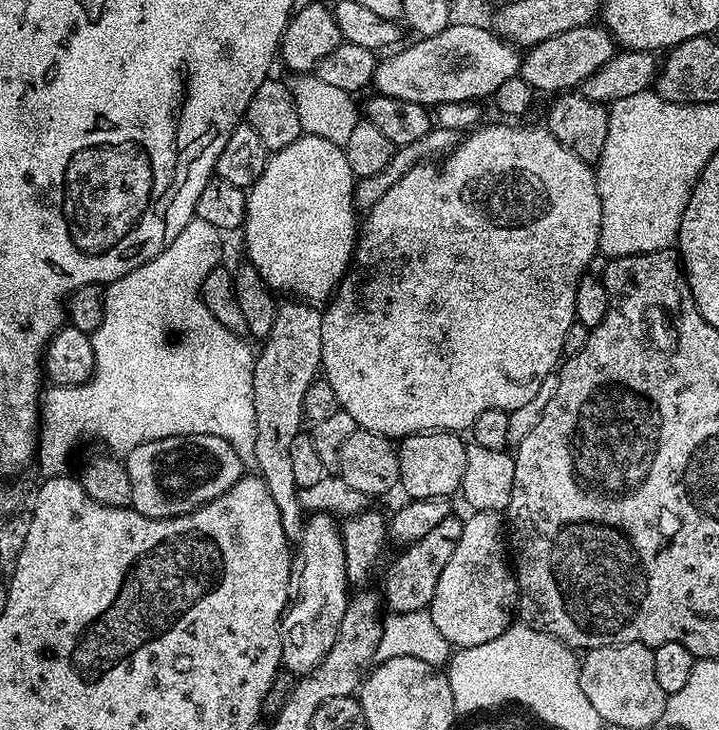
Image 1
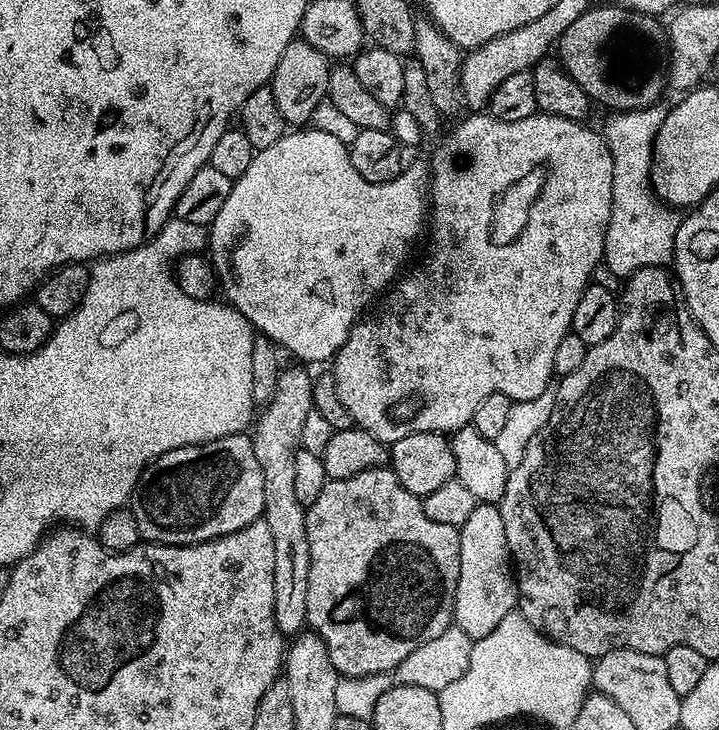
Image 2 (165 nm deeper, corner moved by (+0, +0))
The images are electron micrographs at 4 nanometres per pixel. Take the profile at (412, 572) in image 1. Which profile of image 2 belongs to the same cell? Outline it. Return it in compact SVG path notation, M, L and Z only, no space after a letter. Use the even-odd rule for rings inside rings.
M391 467L362 470L350 478L328 480L322 494L307 505L310 582L306 582L307 625L322 638L341 677L395 673L408 654L438 638L454 624L454 594L460 565L460 530L426 518L421 497L401 489Z

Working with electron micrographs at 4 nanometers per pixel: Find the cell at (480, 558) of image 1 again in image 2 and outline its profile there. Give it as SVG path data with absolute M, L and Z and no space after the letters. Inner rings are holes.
M477 503L459 530L460 565L452 619L475 642L486 638L486 634L506 618L506 614L517 611L516 577L506 542L506 526L502 526L502 514L497 505Z

